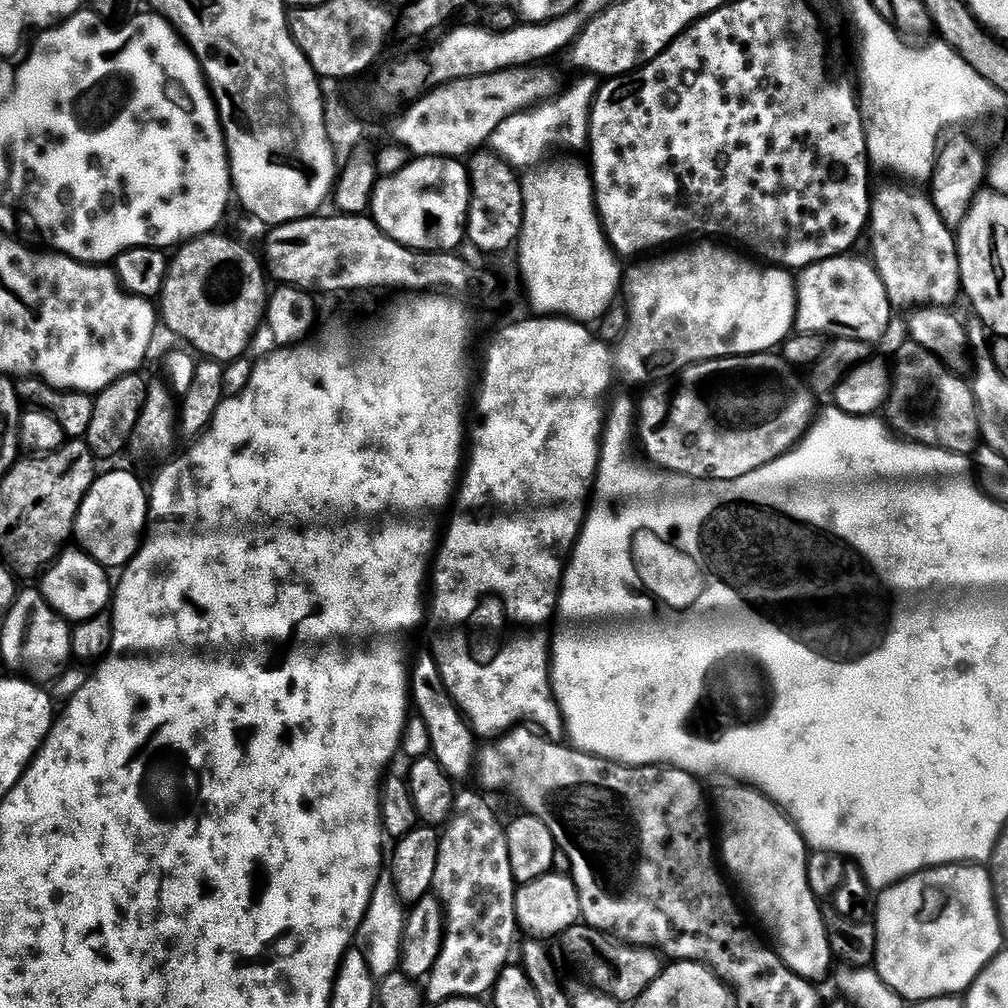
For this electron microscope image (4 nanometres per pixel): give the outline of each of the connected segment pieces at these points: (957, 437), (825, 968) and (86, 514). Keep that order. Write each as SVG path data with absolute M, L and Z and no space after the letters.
M915 342L900 352L900 369L895 369L892 395L886 405L886 420L896 426L900 420L900 400L912 403L912 417L904 424L903 435L918 444L930 444L968 456L981 447L980 419L972 385L963 375L947 368L933 352L927 352Z
M748 786L733 788L736 789L724 800L723 867L730 876L732 871L731 879L744 887L757 918L772 935L771 943L782 962L803 980L821 982L833 975L834 947L830 929L824 925L824 916L820 913L821 901L810 890L810 849L795 824L773 800Z
M101 471L76 515L74 540L80 543L79 551L104 568L123 569L132 561L146 535L149 499L149 489L134 473Z

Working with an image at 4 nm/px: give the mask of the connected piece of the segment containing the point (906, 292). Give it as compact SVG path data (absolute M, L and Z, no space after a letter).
M902 188L877 191L872 201L870 236L876 251L874 267L886 286L893 309L920 310L931 306L944 310L961 295L960 259L956 253L953 229L942 222L927 195L915 196Z

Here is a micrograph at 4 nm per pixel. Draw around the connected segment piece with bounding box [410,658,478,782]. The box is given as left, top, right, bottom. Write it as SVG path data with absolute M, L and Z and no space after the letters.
M425 658L417 668L415 665L410 676L410 700L415 711L416 708L420 711L417 712L419 720L426 722L426 730L432 743L431 755L440 763L442 770L446 770L446 774L456 782L466 779L471 772L473 775L478 768L478 737L446 690L435 660Z

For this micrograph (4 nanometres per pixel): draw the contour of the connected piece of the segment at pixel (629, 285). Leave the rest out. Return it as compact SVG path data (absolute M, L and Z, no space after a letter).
M696 242L693 248L684 248L681 252L672 252L669 256L660 256L657 260L648 260L652 258L644 258L639 262L641 264L636 264L632 269L628 268L626 275L623 277L622 288L626 293L628 291L628 329L625 330L624 333L620 336L620 341L616 344L616 368L620 371L620 376L625 380L628 384L648 384L644 386L652 386L652 383L655 380L664 380L669 376L669 378L675 377L677 374L684 371L684 369L691 366L691 364L701 364L702 362L706 362L707 360L721 360L722 358L726 358L727 356L749 356L750 354L758 354L759 352L771 352L773 350L779 349L781 345L783 345L784 341L788 339L789 336L793 335L794 325L796 322L796 280L794 279L793 273L791 271L785 270L779 266L761 266L759 263L751 264L750 261L747 260L749 257L747 255L739 256L736 252L731 252L728 248L719 248L719 243L716 242Z

